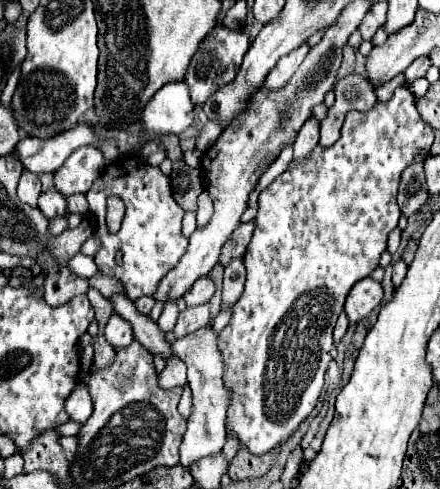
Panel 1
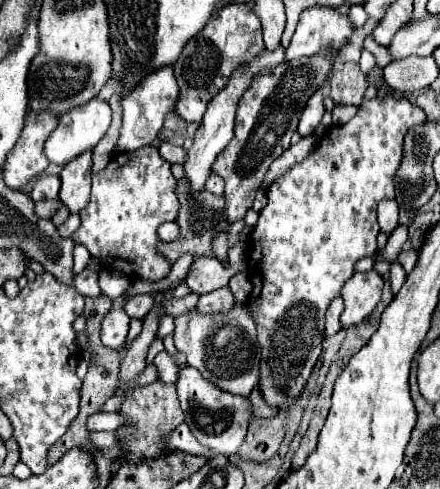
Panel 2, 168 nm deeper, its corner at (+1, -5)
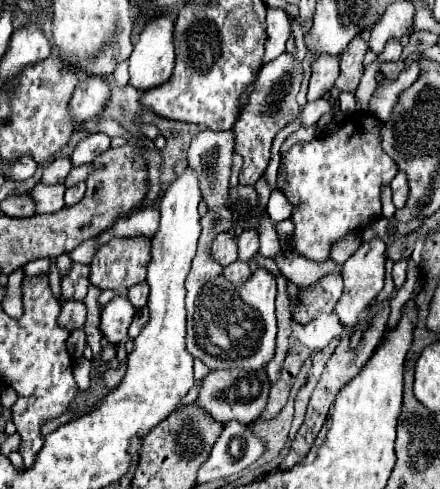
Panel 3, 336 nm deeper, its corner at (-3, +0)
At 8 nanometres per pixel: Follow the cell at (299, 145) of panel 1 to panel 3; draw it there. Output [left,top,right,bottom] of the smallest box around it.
[308,54,340,100]

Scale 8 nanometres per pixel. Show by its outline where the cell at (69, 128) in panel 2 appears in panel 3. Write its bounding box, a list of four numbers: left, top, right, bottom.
[70,76,110,126]

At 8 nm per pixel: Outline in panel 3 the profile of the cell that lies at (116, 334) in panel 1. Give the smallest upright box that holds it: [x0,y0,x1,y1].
[100,296,132,344]

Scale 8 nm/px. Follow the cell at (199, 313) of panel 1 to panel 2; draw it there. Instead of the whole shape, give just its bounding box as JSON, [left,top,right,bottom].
[196,287,234,315]

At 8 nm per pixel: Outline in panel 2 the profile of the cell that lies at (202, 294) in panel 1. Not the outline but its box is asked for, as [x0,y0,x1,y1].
[186,257,234,295]

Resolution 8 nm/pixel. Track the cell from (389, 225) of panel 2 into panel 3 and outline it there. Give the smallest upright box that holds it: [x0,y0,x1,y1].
[392,170,408,208]

